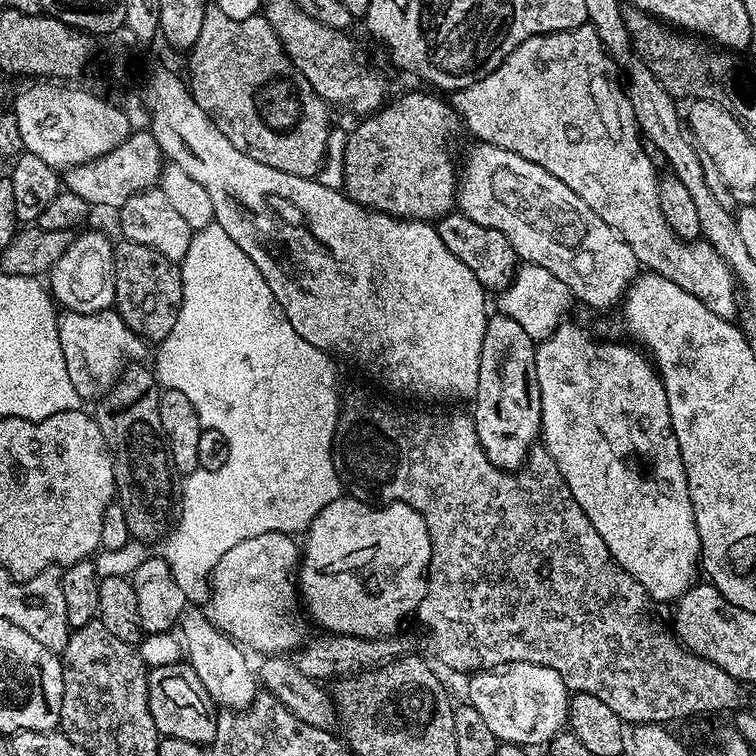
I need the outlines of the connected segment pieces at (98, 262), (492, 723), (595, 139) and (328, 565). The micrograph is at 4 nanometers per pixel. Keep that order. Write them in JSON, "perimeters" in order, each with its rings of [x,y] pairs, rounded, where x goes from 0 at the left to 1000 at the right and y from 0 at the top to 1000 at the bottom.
{"perimeters":[[[[111,307],[97,316],[95,324],[71,347],[61,370],[66,377],[66,390],[81,409],[91,413],[135,413],[147,409],[153,401],[153,340],[149,319],[143,319],[132,307]]],[[[701,876],[660,878],[656,884],[626,889],[618,899],[618,930],[624,931],[627,939],[632,939],[632,944],[638,944],[643,960],[648,960],[648,967],[655,971],[657,980],[689,987],[705,987],[704,984],[722,987],[750,959],[754,915],[743,894],[725,881],[712,881]]],[[[775,30],[747,42],[724,42],[720,48],[696,50],[696,56],[690,56],[690,61],[681,63],[667,78],[664,87],[659,87],[648,98],[643,98],[643,103],[628,106],[626,111],[618,111],[614,116],[602,118],[597,126],[599,127],[595,127],[595,136],[603,147],[603,152],[608,155],[612,168],[620,169],[630,179],[628,184],[634,189],[675,198],[675,204],[690,204],[690,209],[696,209],[696,214],[706,214],[712,220],[717,220],[717,225],[733,230],[733,235],[738,235],[738,241],[749,241],[749,246],[754,246],[754,251],[759,251],[759,257],[765,257],[765,262],[770,262],[770,267],[775,267],[775,272],[780,272],[780,278],[786,278],[786,283],[791,283],[791,288],[796,288],[796,294],[802,294],[802,299],[811,302],[831,321],[833,331],[839,331],[843,351],[851,352],[858,360],[876,362],[876,368],[886,368],[886,373],[902,378],[902,384],[907,384],[907,389],[918,389],[918,394],[923,394],[923,399],[929,399],[929,405],[934,405],[934,410],[944,410],[944,415],[950,415],[958,423],[968,423],[975,417],[976,382],[966,352],[960,352],[960,347],[955,347],[955,341],[944,331],[944,325],[939,325],[930,315],[918,319],[898,317],[892,310],[892,304],[886,304],[886,299],[881,299],[881,288],[876,288],[876,272],[870,272],[870,225],[860,217],[860,209],[849,198],[847,168],[843,167],[839,156],[839,140],[833,140],[833,130],[825,120],[821,93],[796,61],[796,50],[791,50],[788,38],[782,32]]],[[[455,653],[451,655],[450,660],[437,664],[410,690],[410,696],[399,709],[399,739],[396,742],[394,750],[394,788],[410,816],[411,824],[425,825],[430,837],[446,841],[483,841],[495,847],[500,841],[520,840],[528,832],[524,829],[533,823],[534,815],[544,816],[558,796],[561,787],[565,786],[566,745],[571,737],[571,718],[569,717],[569,706],[563,701],[563,690],[553,675],[548,675],[536,667],[509,665],[507,669],[497,669],[503,672],[491,672],[487,667],[491,665]]]]}

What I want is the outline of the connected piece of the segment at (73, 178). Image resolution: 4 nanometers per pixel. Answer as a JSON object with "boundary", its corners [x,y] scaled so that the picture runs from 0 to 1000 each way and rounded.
{"boundary":[[[176,172],[161,188],[161,193],[151,193],[146,204],[128,212],[108,214],[103,220],[89,224],[82,233],[82,243],[89,253],[103,257],[119,272],[127,270],[132,275],[157,278],[167,262],[177,262],[177,257],[205,250],[212,242],[212,228],[218,220],[218,209],[209,188],[200,173]]]}

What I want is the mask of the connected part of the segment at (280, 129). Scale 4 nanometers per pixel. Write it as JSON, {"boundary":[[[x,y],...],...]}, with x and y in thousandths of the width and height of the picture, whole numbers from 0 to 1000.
{"boundary":[[[276,8],[267,22],[267,40],[262,56],[247,70],[249,95],[246,110],[254,118],[257,135],[272,146],[272,151],[320,198],[341,214],[352,214],[362,225],[373,225],[390,233],[417,234],[429,221],[429,208],[437,200],[434,192],[435,139],[414,119],[410,108],[384,82],[368,45],[357,34],[348,19],[324,26],[299,24],[294,13]]]}

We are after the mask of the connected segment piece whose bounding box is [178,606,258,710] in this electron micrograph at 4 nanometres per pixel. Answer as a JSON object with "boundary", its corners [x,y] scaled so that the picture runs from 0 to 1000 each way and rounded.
{"boundary":[[[245,803],[243,811],[238,813],[235,831],[237,835],[243,835],[241,857],[246,864],[247,877],[253,878],[257,892],[262,892],[262,902],[267,902],[282,931],[296,939],[331,935],[341,914],[341,894],[335,880],[333,884],[328,880],[329,864],[294,832],[286,831],[269,803]]]}

